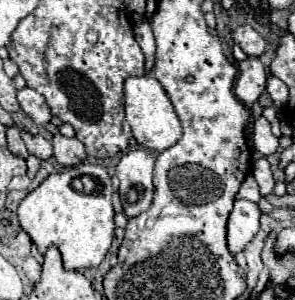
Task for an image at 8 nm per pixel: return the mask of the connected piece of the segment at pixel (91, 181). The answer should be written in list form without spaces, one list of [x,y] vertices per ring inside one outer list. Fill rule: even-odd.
[[[78,164],[70,170],[50,174],[36,190],[32,190],[18,206],[18,220],[40,254],[44,254],[48,246],[56,246],[66,270],[86,270],[98,266],[110,250],[116,228],[110,198],[112,182],[106,168]],[[74,180],[80,180],[82,190],[74,188]]]

